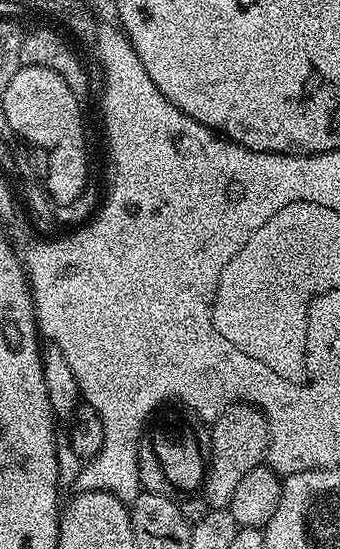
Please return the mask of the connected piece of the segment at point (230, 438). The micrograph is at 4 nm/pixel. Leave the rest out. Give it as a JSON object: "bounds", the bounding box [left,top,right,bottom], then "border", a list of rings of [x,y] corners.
{"bounds":[204,403,270,509],"border":[[[233,403],[226,408],[224,413],[220,413],[218,419],[213,420],[214,427],[208,431],[208,466],[206,468],[206,478],[204,480],[204,498],[212,509],[229,508],[232,501],[232,492],[236,489],[236,484],[247,475],[251,469],[263,466],[268,441],[270,440],[270,423],[266,420],[266,414],[258,407],[253,407],[251,403]]]}

